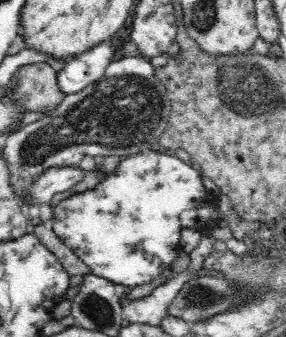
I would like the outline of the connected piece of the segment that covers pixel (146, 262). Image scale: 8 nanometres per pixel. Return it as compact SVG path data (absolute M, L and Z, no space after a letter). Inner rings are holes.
M161 148L122 158L116 169L107 173L94 189L76 193L53 207L52 231L82 259L91 274L131 288L150 283L162 270L172 266L181 251L180 237L186 227L197 224L200 230L210 229L221 219L218 206L206 198L207 190L200 175L200 169L189 163L184 155Z

